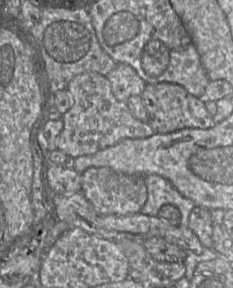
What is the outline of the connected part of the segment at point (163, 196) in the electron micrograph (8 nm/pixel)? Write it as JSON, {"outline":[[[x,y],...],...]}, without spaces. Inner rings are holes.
{"outline":[[[156,174],[145,176],[148,198],[141,209],[141,213],[149,216],[157,216],[159,209],[165,204],[176,206],[181,213],[180,225],[188,228],[189,216],[196,206],[195,202],[184,197],[167,179]]]}

